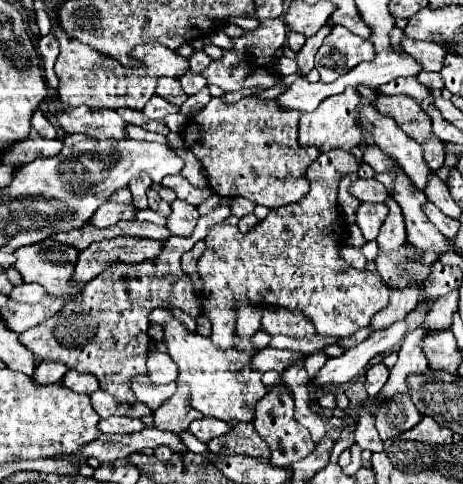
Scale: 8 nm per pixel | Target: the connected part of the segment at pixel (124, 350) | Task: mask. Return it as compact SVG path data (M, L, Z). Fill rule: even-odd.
M142 261L142 263L116 263L106 267L98 277L88 281L82 289L82 295L68 301L54 317L42 321L34 329L28 329L26 333L20 333L20 341L42 361L60 361L68 369L86 371L92 373L100 381L100 389L110 393L118 403L136 403L132 383L134 377L146 375L146 359L150 353L150 313L156 307L178 307L190 317L198 319L202 315L200 311L200 299L194 291L192 279L178 267L162 261Z

